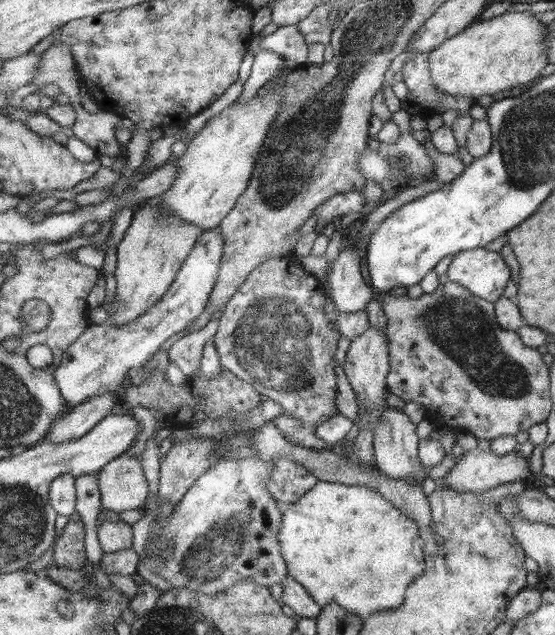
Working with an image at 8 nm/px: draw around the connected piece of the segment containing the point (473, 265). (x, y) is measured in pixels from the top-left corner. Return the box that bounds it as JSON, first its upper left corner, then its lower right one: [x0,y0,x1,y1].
[447,248,511,303]

